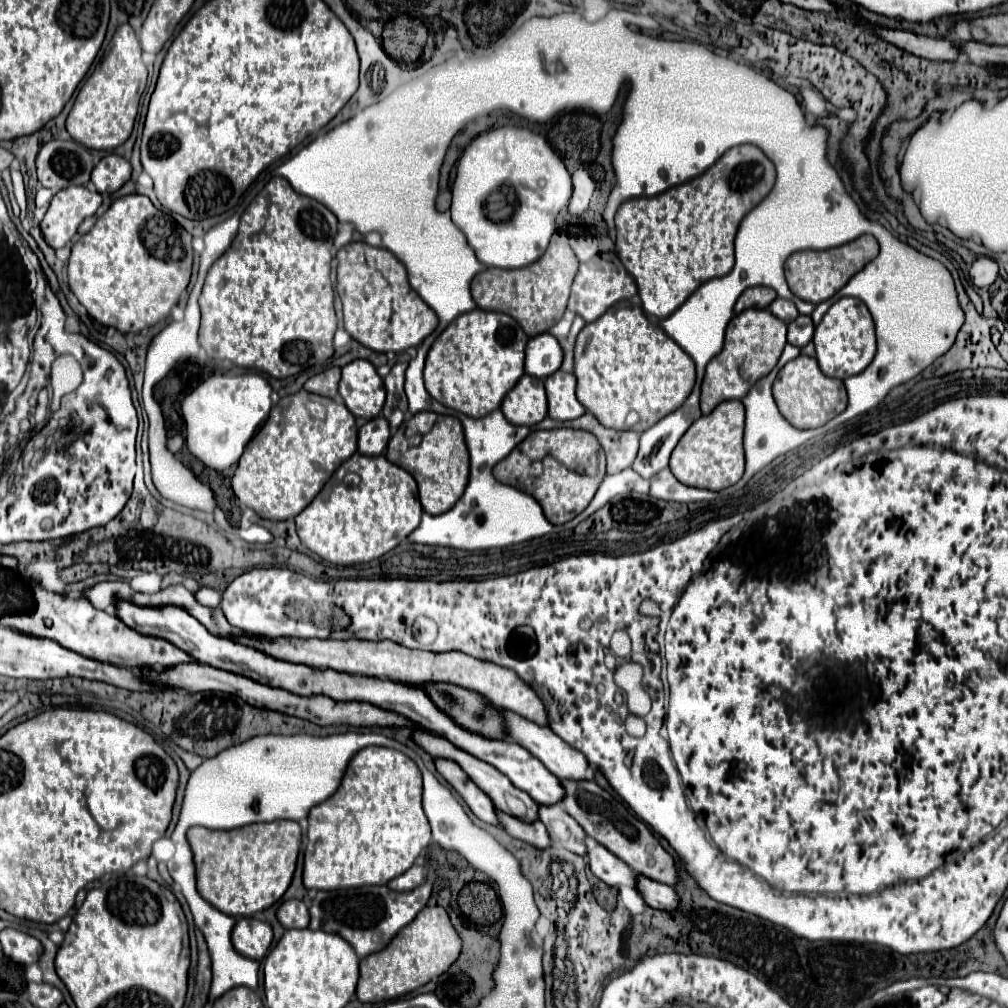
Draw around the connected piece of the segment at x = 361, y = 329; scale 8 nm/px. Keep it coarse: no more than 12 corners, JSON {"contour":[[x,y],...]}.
{"contour":[[363,241],[337,251],[345,331],[387,353],[437,327],[403,263]]}

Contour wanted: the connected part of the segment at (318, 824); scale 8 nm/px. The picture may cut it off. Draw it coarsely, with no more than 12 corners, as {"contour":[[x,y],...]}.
{"contour":[[365,747],[309,811],[303,885],[383,885],[429,845],[421,773]]}

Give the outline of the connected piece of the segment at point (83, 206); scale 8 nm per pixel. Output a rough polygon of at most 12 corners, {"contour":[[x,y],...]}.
{"contour":[[71,185],[51,199],[41,221],[45,241],[59,249],[101,195]]}

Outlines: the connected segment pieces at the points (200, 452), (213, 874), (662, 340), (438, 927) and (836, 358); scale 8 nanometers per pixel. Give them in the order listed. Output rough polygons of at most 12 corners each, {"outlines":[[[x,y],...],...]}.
{"outlines":[[[257,373],[211,375],[181,403],[187,449],[235,465],[271,409]],[[295,821],[191,827],[199,895],[251,917],[287,891]],[[639,307],[577,335],[577,399],[611,429],[679,409],[695,363]],[[425,907],[361,959],[357,997],[399,999],[445,973],[461,939]],[[835,301],[817,325],[819,369],[861,373],[875,355],[865,303]]]}

